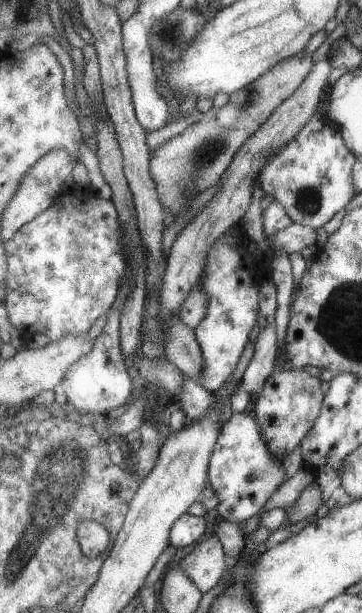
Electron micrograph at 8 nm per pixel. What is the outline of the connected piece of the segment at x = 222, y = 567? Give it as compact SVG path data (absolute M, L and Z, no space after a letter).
M217 533L196 545L181 564L188 577L191 577L204 593L216 587L230 570L225 547Z

